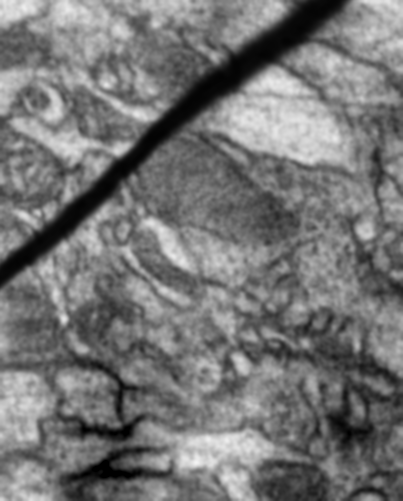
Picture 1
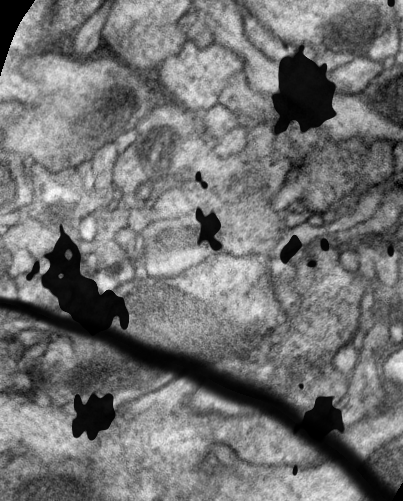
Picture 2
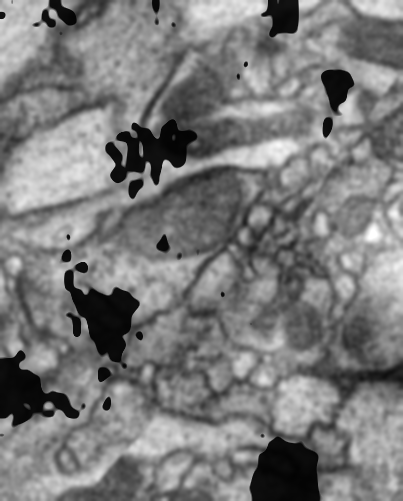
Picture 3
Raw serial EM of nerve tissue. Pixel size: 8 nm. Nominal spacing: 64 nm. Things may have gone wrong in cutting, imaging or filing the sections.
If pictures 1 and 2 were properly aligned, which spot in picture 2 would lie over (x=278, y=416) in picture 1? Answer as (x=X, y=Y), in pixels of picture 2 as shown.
(x=354, y=158)

